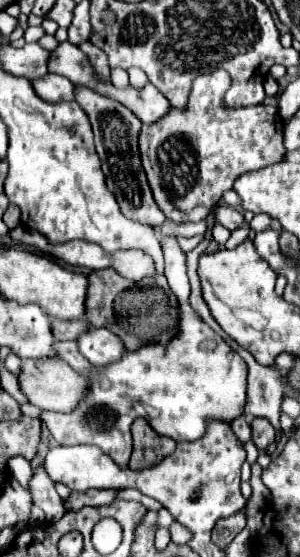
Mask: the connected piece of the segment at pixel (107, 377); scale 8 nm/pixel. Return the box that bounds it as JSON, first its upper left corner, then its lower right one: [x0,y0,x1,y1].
[40,238,246,468]

